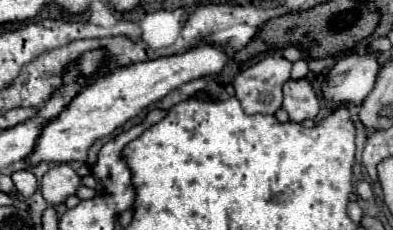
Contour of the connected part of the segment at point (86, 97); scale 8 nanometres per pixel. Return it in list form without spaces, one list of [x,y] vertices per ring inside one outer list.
[[[196,46],[176,56],[156,58],[150,62],[132,64],[126,68],[116,68],[108,76],[96,80],[92,86],[86,86],[78,96],[48,124],[44,124],[34,152],[26,158],[28,164],[36,166],[40,162],[52,164],[68,164],[68,162],[86,162],[88,148],[100,140],[110,136],[116,128],[124,126],[130,118],[138,116],[146,106],[162,100],[172,90],[180,88],[186,82],[192,82],[200,76],[218,74],[226,64],[226,54],[218,46]]]

